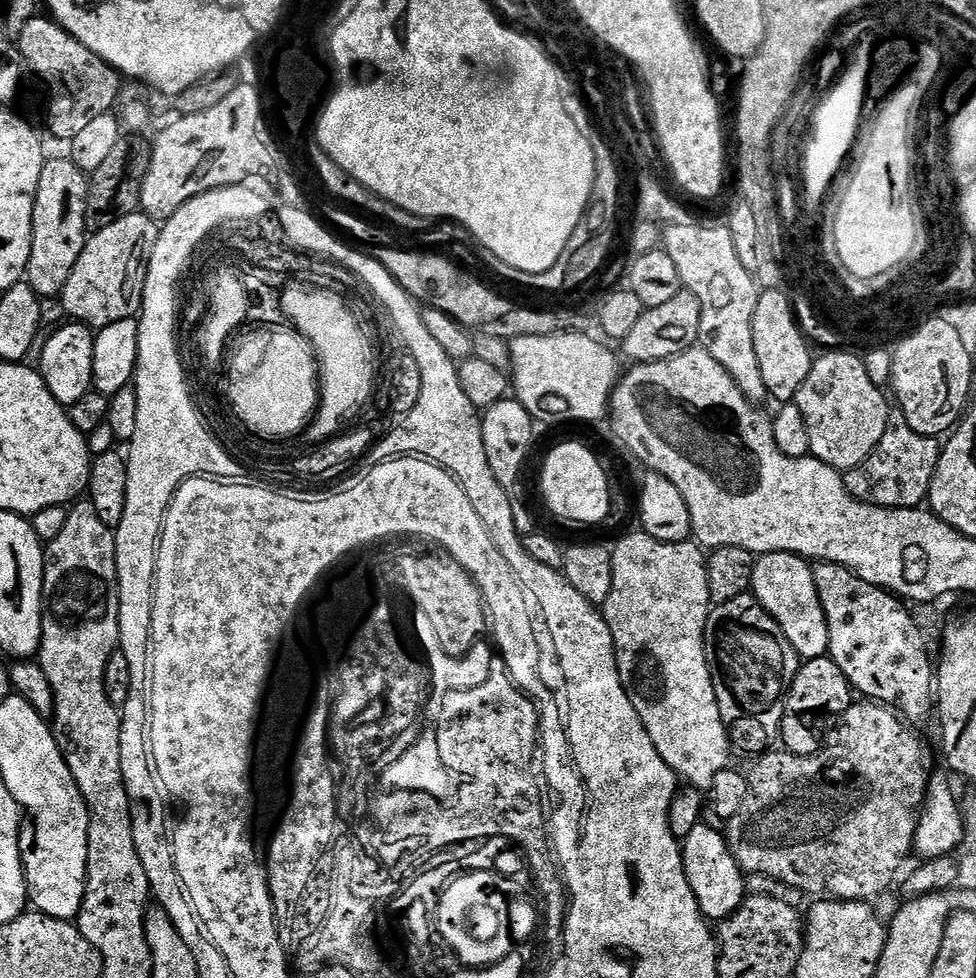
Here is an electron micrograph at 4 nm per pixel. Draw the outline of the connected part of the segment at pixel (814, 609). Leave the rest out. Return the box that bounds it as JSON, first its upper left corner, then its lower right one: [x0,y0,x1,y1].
[751,552,829,661]

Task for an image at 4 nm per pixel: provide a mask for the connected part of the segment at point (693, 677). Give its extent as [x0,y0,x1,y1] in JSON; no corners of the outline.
[602,530,730,790]

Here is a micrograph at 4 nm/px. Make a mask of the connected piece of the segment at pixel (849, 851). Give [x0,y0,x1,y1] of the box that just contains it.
[726,702,930,902]

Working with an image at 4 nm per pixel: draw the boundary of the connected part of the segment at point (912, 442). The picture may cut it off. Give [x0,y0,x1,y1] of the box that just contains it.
[843,411,942,508]

